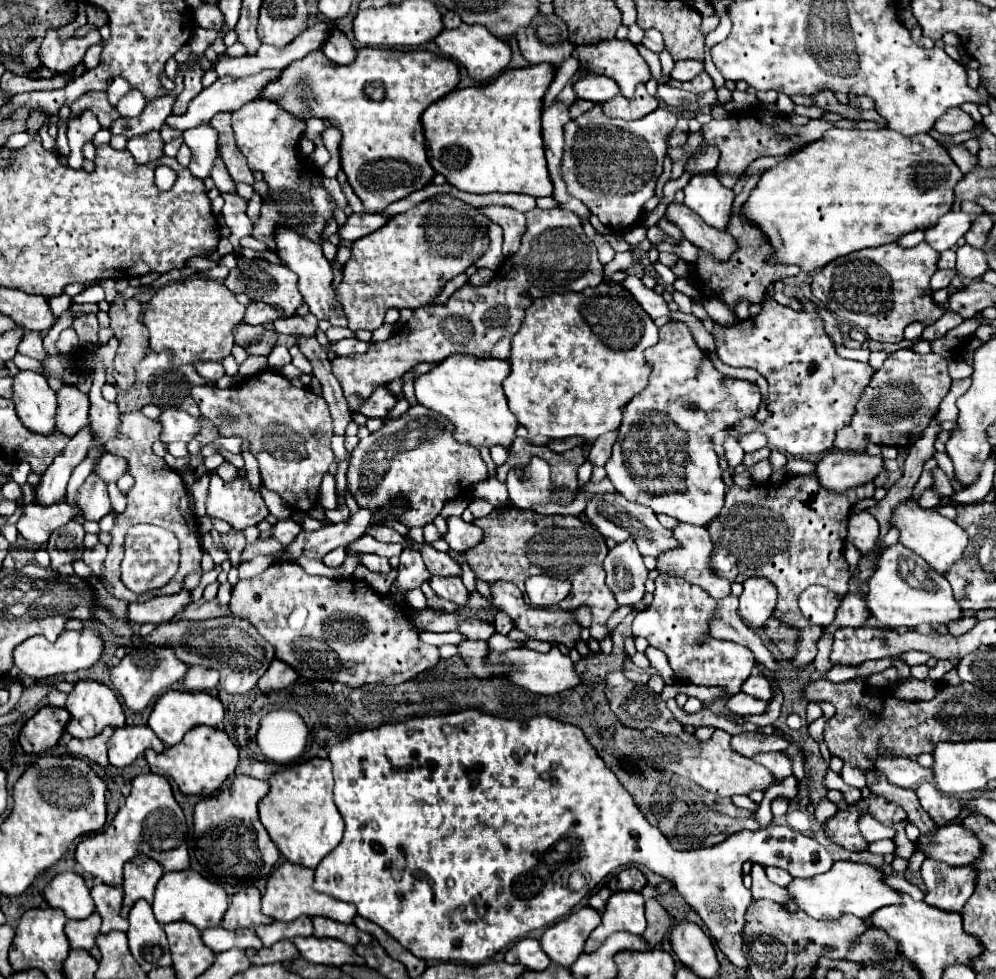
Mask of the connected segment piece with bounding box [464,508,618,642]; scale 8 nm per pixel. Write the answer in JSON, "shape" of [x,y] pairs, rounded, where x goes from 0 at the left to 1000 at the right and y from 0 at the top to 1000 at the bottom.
{"shape":[[[498,519],[496,529],[478,529],[476,535],[486,541],[486,550],[466,568],[478,590],[488,592],[490,597],[498,592],[510,592],[516,594],[524,605],[528,590],[532,590],[534,586],[548,586],[554,590],[570,592],[574,597],[574,603],[562,615],[562,621],[578,623],[584,617],[592,619],[596,627],[596,637],[592,641],[594,652],[602,656],[604,652],[614,650],[614,646],[608,641],[608,635],[620,623],[620,617],[606,594],[608,586],[604,572],[608,570],[610,560],[606,547],[602,547],[602,543],[594,535],[584,533],[578,527],[544,527],[540,523],[522,519]]]}

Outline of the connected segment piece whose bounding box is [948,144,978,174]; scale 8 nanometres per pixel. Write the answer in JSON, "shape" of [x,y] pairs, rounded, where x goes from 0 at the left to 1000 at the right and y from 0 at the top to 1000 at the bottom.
{"shape":[[[958,147],[958,149],[952,149],[952,155],[956,159],[956,163],[962,168],[962,172],[970,178],[972,174],[976,174],[982,165],[980,165],[980,159],[974,159],[964,147]]]}

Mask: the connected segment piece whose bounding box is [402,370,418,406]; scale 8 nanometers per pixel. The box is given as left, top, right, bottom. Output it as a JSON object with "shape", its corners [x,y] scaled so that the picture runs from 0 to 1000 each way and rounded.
{"shape":[[[410,378],[406,384],[404,384],[406,392],[404,392],[404,402],[406,407],[412,411],[412,415],[418,415],[418,404],[416,404],[416,392],[414,392],[414,378]]]}

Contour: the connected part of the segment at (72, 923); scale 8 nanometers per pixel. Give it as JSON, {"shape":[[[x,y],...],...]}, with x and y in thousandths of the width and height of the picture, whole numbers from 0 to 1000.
{"shape":[[[92,934],[84,940],[68,940],[66,956],[70,960],[70,968],[90,970],[96,966],[96,956],[100,954],[100,936]]]}

